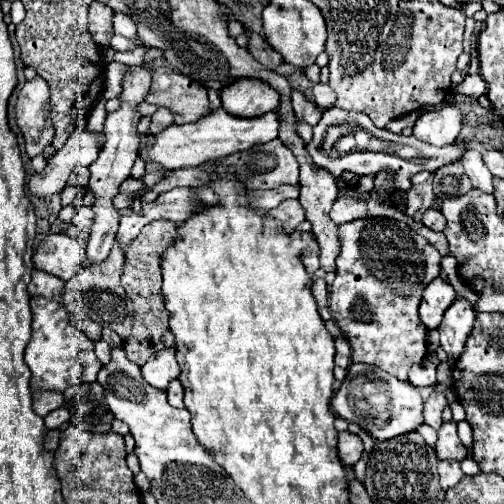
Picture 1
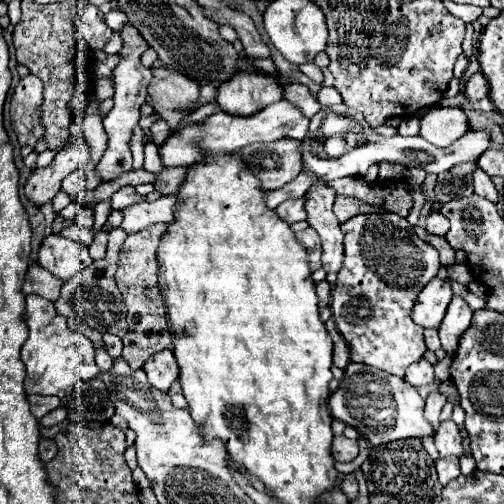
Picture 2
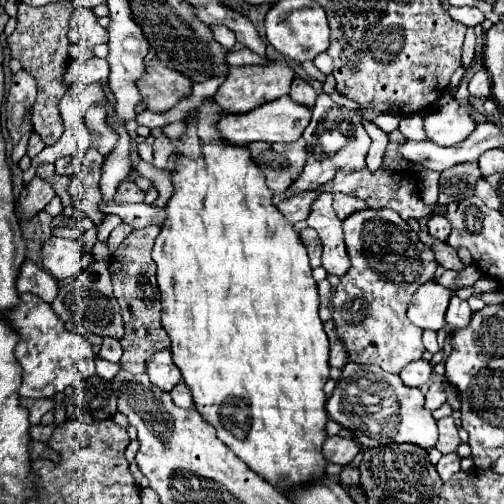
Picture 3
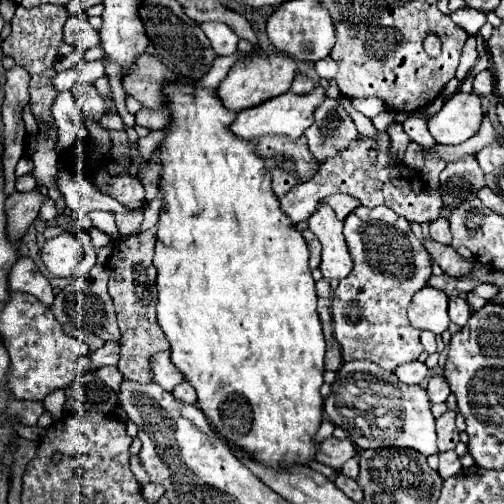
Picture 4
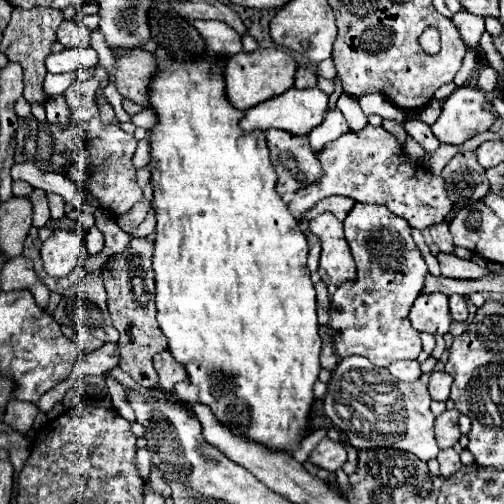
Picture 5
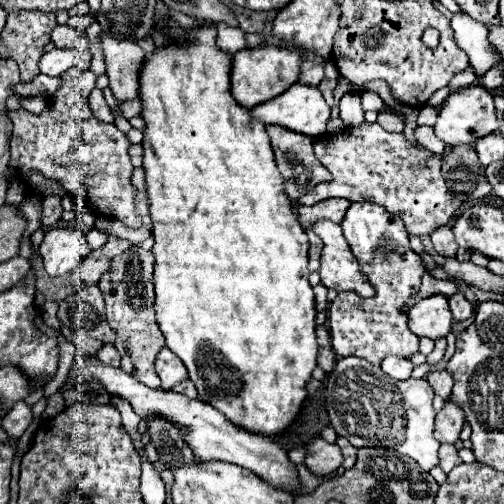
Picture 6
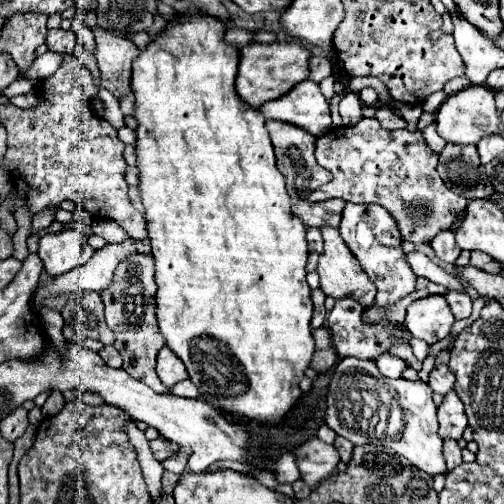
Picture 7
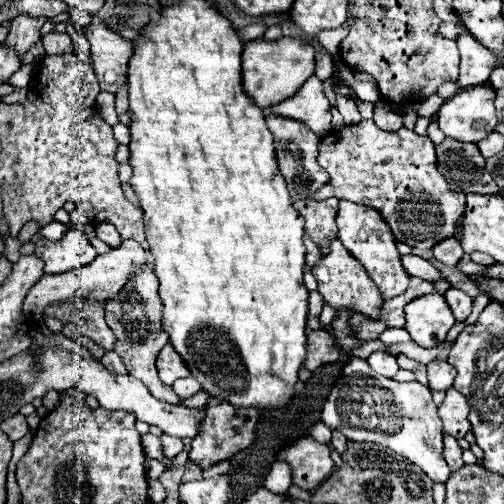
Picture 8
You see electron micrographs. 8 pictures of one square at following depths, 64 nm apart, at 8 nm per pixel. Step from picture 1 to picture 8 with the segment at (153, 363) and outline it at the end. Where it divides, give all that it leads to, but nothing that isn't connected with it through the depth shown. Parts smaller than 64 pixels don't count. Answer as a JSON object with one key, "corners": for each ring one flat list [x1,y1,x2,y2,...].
{"corners":[[166,344,160,350,156,368,158,368,160,380,168,386,172,386,178,378,186,378,190,374,188,368,184,368,184,360,180,360,180,356,176,356,176,352,172,352,172,344]]}

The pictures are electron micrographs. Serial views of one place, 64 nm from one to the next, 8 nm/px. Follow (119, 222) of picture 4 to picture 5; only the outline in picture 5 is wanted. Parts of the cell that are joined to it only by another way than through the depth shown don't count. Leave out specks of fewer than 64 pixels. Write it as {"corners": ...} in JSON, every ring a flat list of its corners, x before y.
{"corners":[[140,200,140,204,136,204,130,212,126,212,126,214,122,214,122,216,116,218,118,224,120,224,120,228,124,232,132,232,146,218,148,208,150,208,150,202,148,200]]}

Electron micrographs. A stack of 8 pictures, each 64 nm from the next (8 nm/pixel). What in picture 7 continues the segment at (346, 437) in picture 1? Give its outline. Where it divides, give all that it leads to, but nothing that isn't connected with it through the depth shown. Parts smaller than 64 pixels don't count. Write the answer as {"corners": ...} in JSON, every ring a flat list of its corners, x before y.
{"corners":[[312,438,304,442,300,448,294,450,298,456,298,468,300,478,306,480,310,486,320,484,324,478,336,472,336,466,340,462,338,450,320,438]]}

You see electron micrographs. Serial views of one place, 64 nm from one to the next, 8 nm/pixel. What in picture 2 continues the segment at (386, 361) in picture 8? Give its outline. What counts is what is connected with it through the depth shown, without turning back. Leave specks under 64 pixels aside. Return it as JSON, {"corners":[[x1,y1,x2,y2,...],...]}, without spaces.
{"corners":[[422,358,420,362,408,366,408,372,406,372,404,380,406,380,408,384,416,386,416,388,418,388,418,386,430,386,430,384,434,384,434,380,436,380,436,376,434,376,434,366,432,366,428,360]]}

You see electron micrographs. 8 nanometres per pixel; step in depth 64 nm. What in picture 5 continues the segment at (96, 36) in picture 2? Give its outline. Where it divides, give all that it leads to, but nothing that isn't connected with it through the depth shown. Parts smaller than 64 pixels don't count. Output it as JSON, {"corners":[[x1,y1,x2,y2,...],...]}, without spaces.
{"corners":[[64,20,58,32,58,42,62,42,66,48,74,48,74,46,88,48,90,36,92,36,92,30,82,26,78,20]]}

